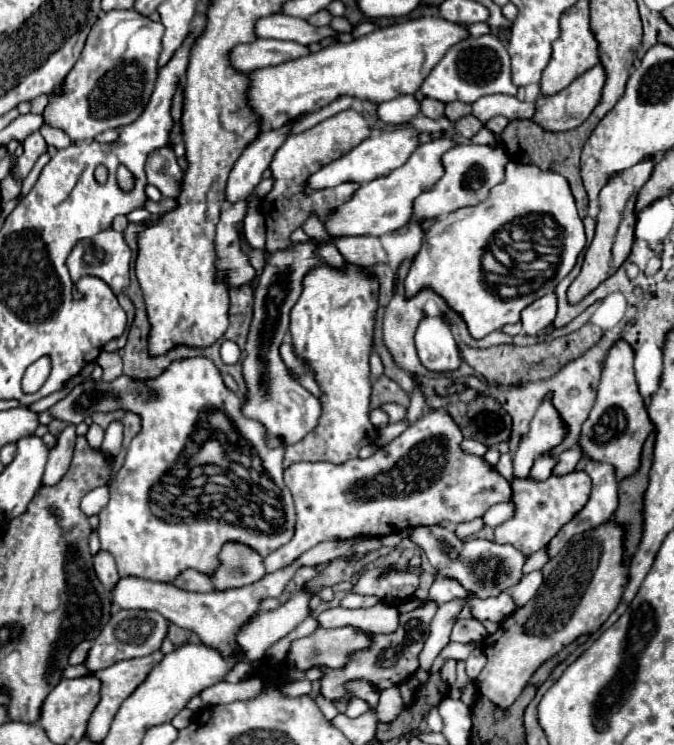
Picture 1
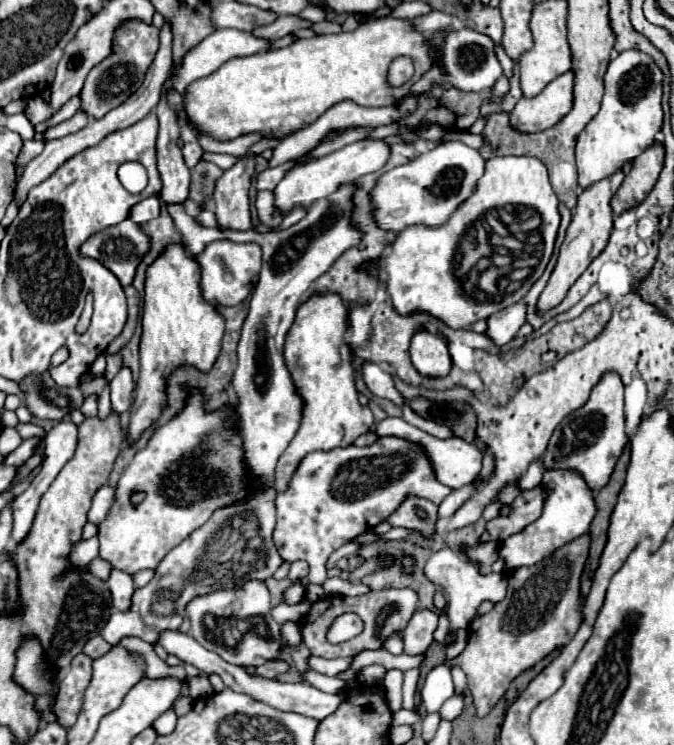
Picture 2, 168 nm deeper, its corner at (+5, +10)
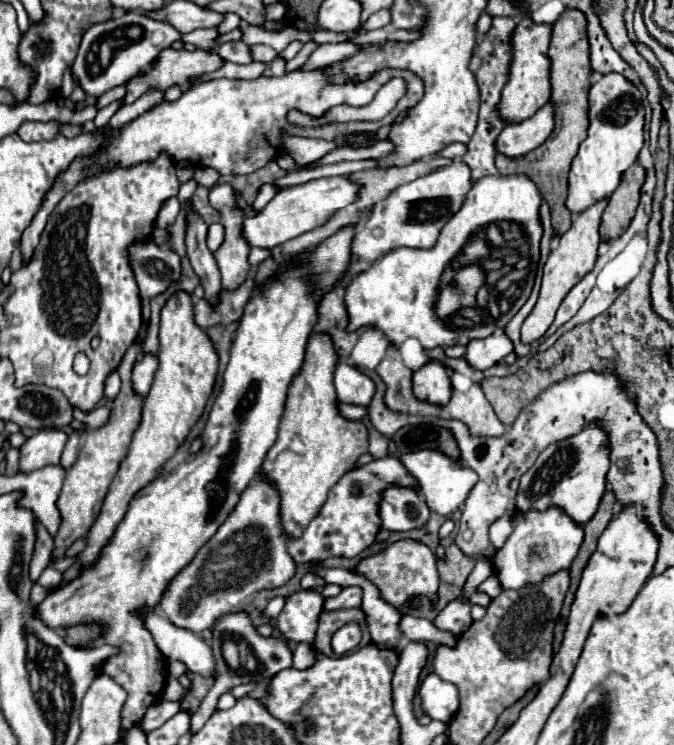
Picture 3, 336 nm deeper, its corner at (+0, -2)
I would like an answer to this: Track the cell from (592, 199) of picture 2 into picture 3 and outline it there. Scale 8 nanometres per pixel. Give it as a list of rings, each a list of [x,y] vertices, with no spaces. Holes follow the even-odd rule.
[[[608,198],[600,200],[598,204],[590,206],[584,212],[574,214],[572,216],[572,228],[566,234],[562,234],[558,248],[552,250],[552,254],[544,266],[540,298],[538,298],[534,310],[530,312],[530,316],[522,324],[522,342],[524,344],[536,342],[546,334],[546,330],[554,322],[556,312],[558,312],[562,300],[566,298],[566,294],[594,268],[596,258],[598,258],[598,246],[600,246],[600,222],[602,222],[602,214],[606,210],[606,204],[608,204]]]

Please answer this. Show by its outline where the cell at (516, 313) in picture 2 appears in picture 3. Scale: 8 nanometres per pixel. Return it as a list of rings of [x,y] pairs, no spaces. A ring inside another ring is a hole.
[[[494,332],[488,338],[482,338],[482,340],[470,340],[468,342],[468,352],[466,352],[464,358],[474,368],[486,370],[486,368],[498,364],[512,350],[514,350],[514,344],[508,338],[508,334],[506,332]]]

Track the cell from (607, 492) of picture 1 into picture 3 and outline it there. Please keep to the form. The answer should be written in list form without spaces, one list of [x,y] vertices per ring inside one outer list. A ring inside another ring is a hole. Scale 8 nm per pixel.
[[[548,506],[546,510],[530,508],[522,518],[516,520],[514,532],[506,544],[494,556],[494,572],[502,588],[522,588],[524,584],[542,582],[546,576],[564,570],[576,558],[584,542],[584,526],[572,520],[560,506]]]

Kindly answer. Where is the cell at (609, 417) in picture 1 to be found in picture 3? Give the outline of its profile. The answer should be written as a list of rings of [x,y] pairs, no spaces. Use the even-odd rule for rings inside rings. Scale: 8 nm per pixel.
[[[600,420],[590,422],[580,434],[570,436],[566,440],[550,444],[536,460],[536,464],[522,476],[518,490],[518,514],[524,514],[530,508],[548,508],[550,504],[558,504],[574,516],[580,524],[586,524],[606,490],[606,474],[610,470],[610,432],[602,426]]]

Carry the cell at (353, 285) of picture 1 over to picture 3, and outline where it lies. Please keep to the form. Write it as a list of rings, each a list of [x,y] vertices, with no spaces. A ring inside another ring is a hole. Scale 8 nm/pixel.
[[[312,332],[302,368],[288,388],[278,438],[262,464],[262,472],[280,492],[280,512],[286,536],[302,534],[302,528],[318,514],[318,508],[322,508],[326,492],[364,452],[368,452],[368,428],[360,420],[348,420],[340,414],[334,388],[336,366],[338,354],[330,336],[326,332]]]

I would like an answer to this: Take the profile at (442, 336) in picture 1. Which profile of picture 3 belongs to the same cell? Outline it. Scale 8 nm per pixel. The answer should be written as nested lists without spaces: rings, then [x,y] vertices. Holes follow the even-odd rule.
[[[438,360],[424,364],[414,372],[414,394],[430,404],[446,404],[452,396],[448,368]]]

